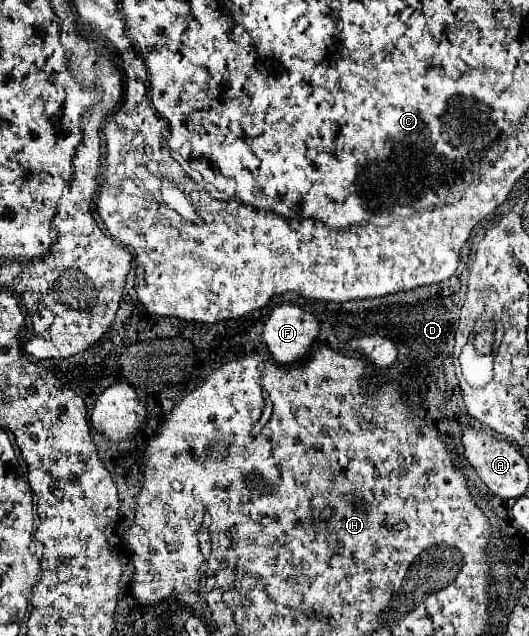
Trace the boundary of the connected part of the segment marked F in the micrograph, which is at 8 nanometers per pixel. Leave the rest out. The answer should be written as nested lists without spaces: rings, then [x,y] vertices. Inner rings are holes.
[[[282,303],[272,309],[264,325],[264,343],[278,363],[294,363],[304,357],[320,327],[312,313],[296,303]]]

